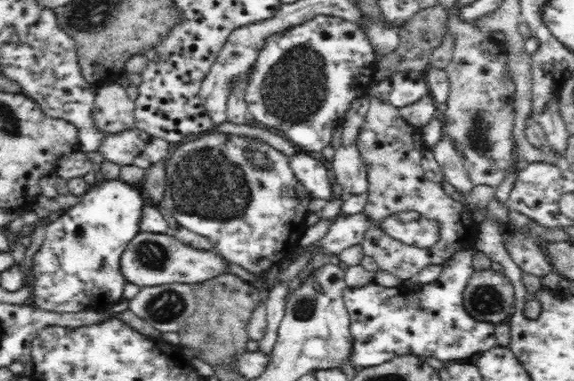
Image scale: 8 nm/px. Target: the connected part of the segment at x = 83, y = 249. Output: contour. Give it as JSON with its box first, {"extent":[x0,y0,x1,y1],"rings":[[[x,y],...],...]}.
{"extent":[30,178,146,315],"rings":[[[99,178],[74,207],[52,218],[30,270],[36,308],[60,315],[110,310],[124,298],[128,281],[121,272],[121,255],[141,232],[139,222],[146,203],[138,185]]]}

